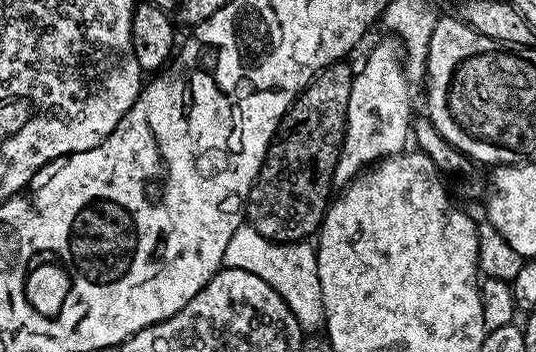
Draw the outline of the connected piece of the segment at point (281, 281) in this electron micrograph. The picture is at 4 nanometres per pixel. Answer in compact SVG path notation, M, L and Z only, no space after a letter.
M243 224L235 232L235 236L227 240L227 252L223 252L223 263L228 269L251 272L267 280L267 284L271 284L271 288L279 292L287 308L291 308L302 331L317 332L324 327L325 309L317 267L317 251L308 241L272 242L271 239L255 232L253 226Z

